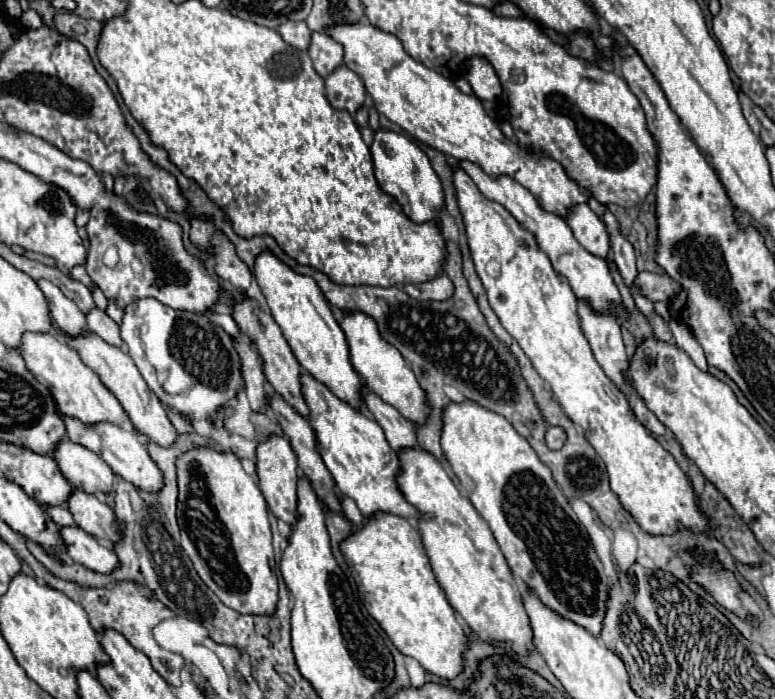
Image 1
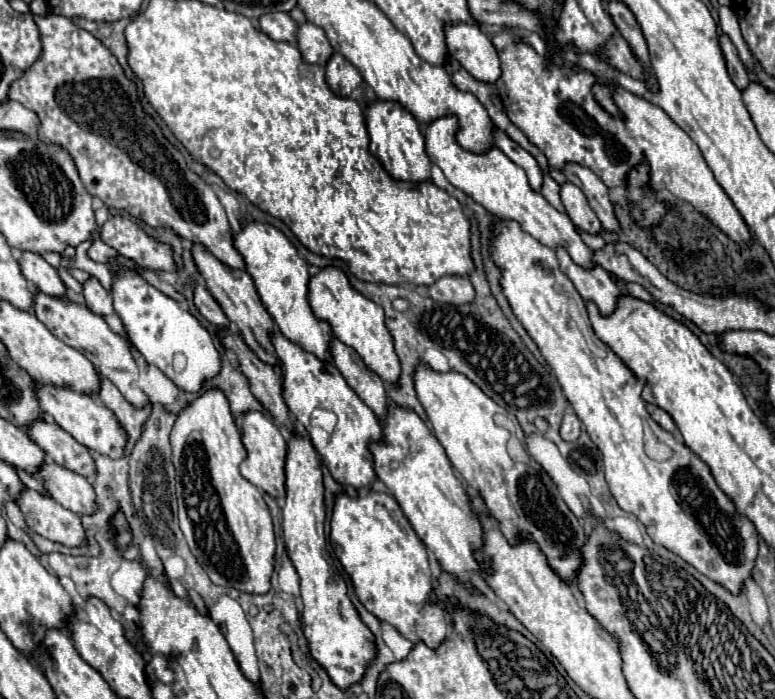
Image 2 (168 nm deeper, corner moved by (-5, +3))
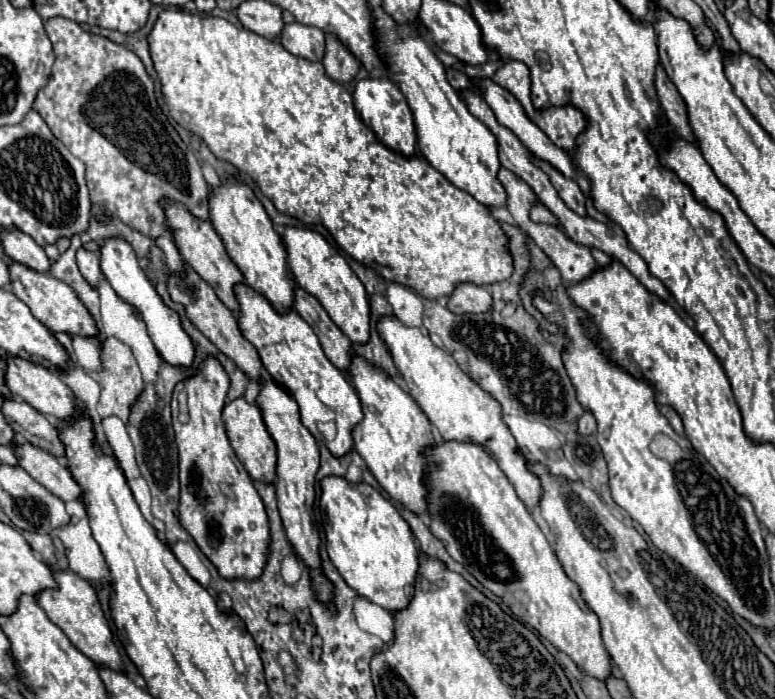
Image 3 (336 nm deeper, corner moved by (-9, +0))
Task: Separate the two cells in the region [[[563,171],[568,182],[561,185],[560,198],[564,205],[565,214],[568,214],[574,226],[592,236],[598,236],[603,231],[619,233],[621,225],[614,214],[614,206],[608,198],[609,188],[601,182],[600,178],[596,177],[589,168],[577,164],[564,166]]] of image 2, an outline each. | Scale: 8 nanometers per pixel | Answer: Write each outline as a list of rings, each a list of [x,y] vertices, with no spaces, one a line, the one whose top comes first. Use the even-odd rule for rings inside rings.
[[[577,164],[564,166],[563,171],[568,182],[584,192],[589,205],[602,224],[603,231],[619,233],[621,225],[614,214],[614,206],[608,198],[609,188],[601,182],[600,178],[596,177],[589,168]]]
[[[566,182],[561,185],[560,198],[564,205],[565,214],[568,214],[572,223],[576,228],[580,228],[582,232],[598,236],[603,232],[602,224],[592,207],[589,205],[586,195],[578,186]]]

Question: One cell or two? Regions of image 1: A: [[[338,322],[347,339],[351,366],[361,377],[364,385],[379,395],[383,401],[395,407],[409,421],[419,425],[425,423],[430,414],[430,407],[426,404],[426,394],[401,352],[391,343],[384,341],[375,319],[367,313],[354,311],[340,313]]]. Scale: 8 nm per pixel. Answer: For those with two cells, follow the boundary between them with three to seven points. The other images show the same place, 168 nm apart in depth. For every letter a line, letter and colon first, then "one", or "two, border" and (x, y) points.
A: one

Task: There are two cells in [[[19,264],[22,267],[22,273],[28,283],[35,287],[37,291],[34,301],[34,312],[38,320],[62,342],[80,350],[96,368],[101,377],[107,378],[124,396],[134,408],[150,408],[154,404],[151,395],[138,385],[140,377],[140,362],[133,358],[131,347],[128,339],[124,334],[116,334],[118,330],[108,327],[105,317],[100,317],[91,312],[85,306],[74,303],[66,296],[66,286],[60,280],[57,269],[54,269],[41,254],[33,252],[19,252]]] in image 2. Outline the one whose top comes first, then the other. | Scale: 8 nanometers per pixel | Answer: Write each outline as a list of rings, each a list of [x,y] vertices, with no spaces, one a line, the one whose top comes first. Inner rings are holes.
[[[19,252],[19,264],[28,283],[53,298],[67,298],[66,286],[60,280],[57,269],[54,269],[41,254],[33,252]]]
[[[40,291],[36,294],[33,314],[56,338],[80,350],[94,364],[99,375],[112,382],[134,408],[145,409],[154,404],[151,395],[148,395],[147,391],[138,385],[141,364],[139,360],[133,358],[132,345],[124,334],[120,333],[121,336],[118,336],[116,334],[118,330],[108,327],[105,317],[92,313],[86,305],[80,306],[67,298],[53,298]]]

